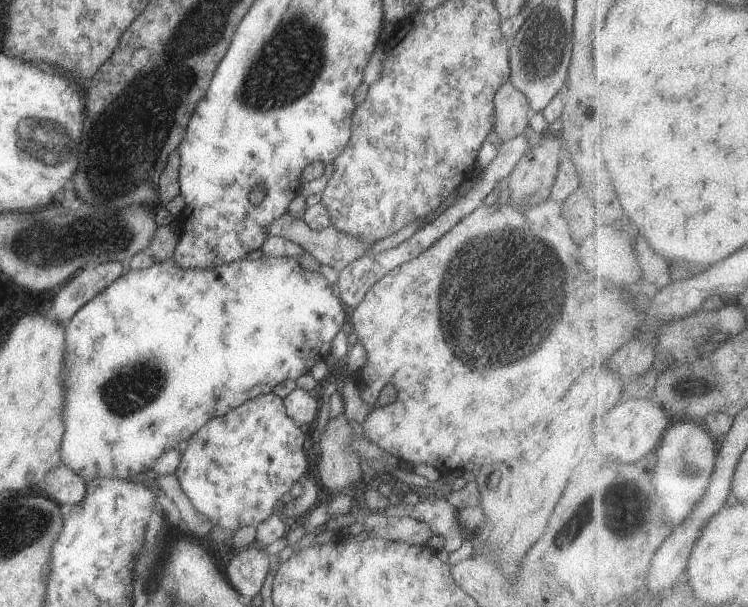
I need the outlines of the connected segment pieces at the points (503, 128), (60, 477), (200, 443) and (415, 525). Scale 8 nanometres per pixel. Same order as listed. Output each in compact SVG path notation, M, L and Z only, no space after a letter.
M508 81L496 91L493 101L496 118L493 131L498 134L502 143L520 136L534 114L526 96Z
M61 464L44 477L44 489L37 490L58 504L78 504L86 496L86 481L74 470Z
M273 392L261 394L230 410L228 414L208 420L194 436L182 446L180 466L175 474L194 510L200 512L224 530L237 531L242 526L258 526L274 514L274 506L308 471L304 451L304 432L286 414L283 398Z
M355 512L354 514L359 516L358 519L364 519L363 534L372 536L372 538L426 546L428 540L434 537L430 526L422 520L400 516L386 518L382 516L382 513L366 515Z

